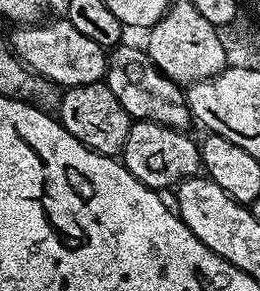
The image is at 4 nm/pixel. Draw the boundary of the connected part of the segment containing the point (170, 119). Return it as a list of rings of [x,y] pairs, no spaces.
[[[123,42],[113,49],[106,62],[104,83],[108,86],[108,90],[112,90],[112,94],[116,94],[116,99],[120,101],[120,106],[124,106],[131,121],[156,122],[160,126],[175,128],[178,132],[186,132],[189,124],[192,124],[183,85],[176,84],[172,78],[165,76],[154,65],[145,47],[138,45],[137,48],[134,44]]]

